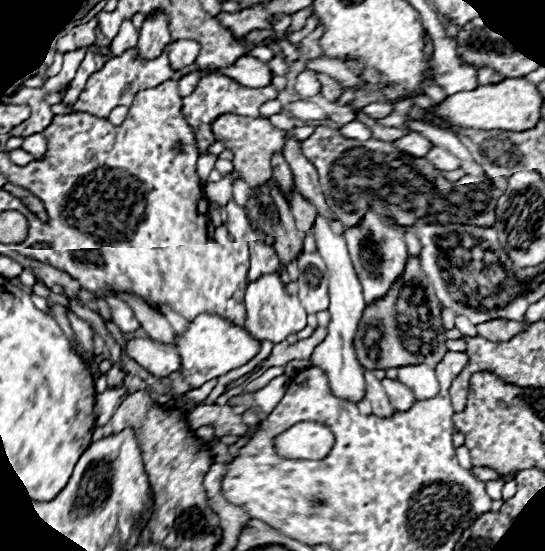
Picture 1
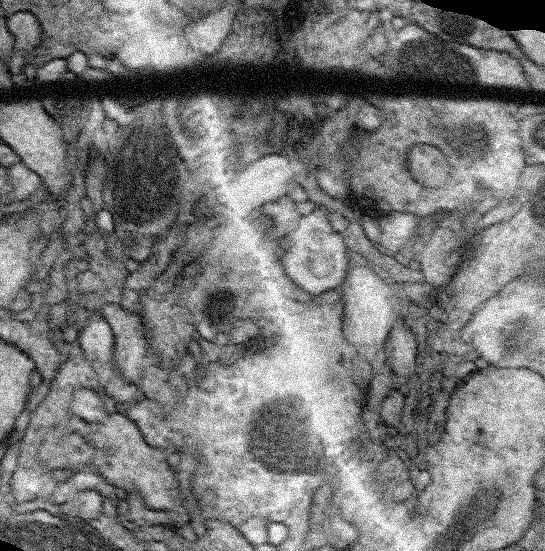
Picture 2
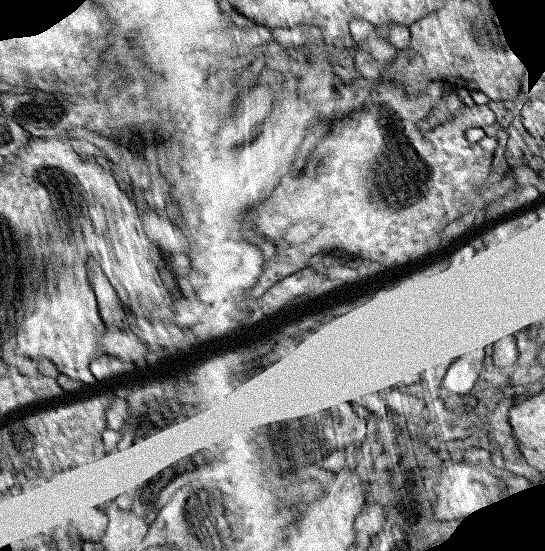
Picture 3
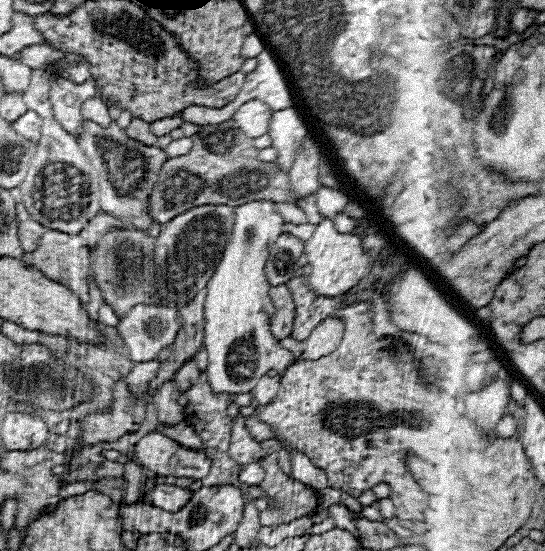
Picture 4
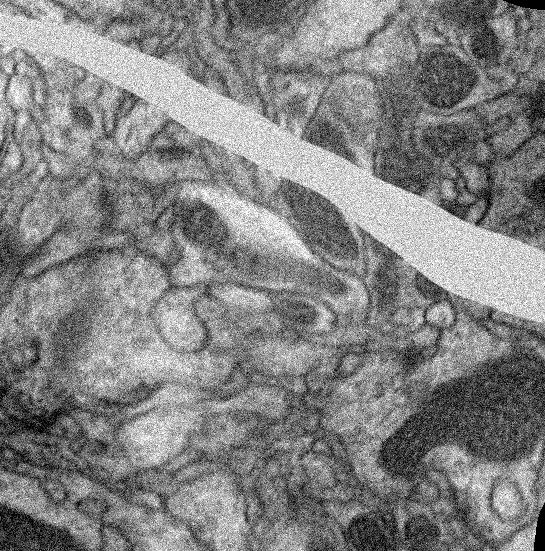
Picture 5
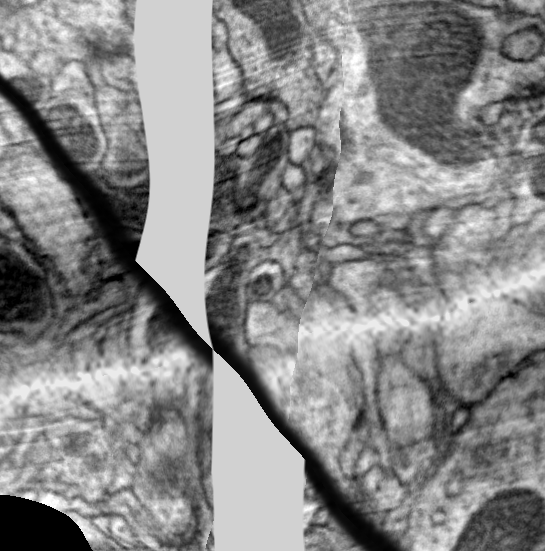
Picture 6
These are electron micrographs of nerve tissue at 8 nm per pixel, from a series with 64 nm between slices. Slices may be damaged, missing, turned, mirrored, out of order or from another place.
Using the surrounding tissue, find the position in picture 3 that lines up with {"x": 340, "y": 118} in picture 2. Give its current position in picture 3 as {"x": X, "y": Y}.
{"x": 130, "y": 328}

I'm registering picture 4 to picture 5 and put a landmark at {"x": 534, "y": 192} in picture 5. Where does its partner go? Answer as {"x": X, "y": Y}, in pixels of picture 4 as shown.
{"x": 163, "y": 66}

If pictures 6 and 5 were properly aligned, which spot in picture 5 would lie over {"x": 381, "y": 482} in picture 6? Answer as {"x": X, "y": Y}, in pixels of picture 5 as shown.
{"x": 69, "y": 433}

